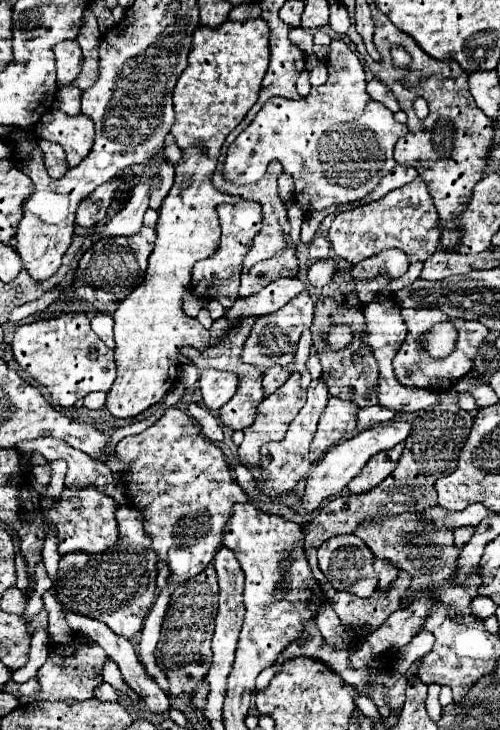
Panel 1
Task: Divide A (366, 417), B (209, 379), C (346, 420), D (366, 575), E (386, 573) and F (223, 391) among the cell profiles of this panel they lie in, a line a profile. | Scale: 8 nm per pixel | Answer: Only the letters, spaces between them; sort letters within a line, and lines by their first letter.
A
B F
C
D
E

